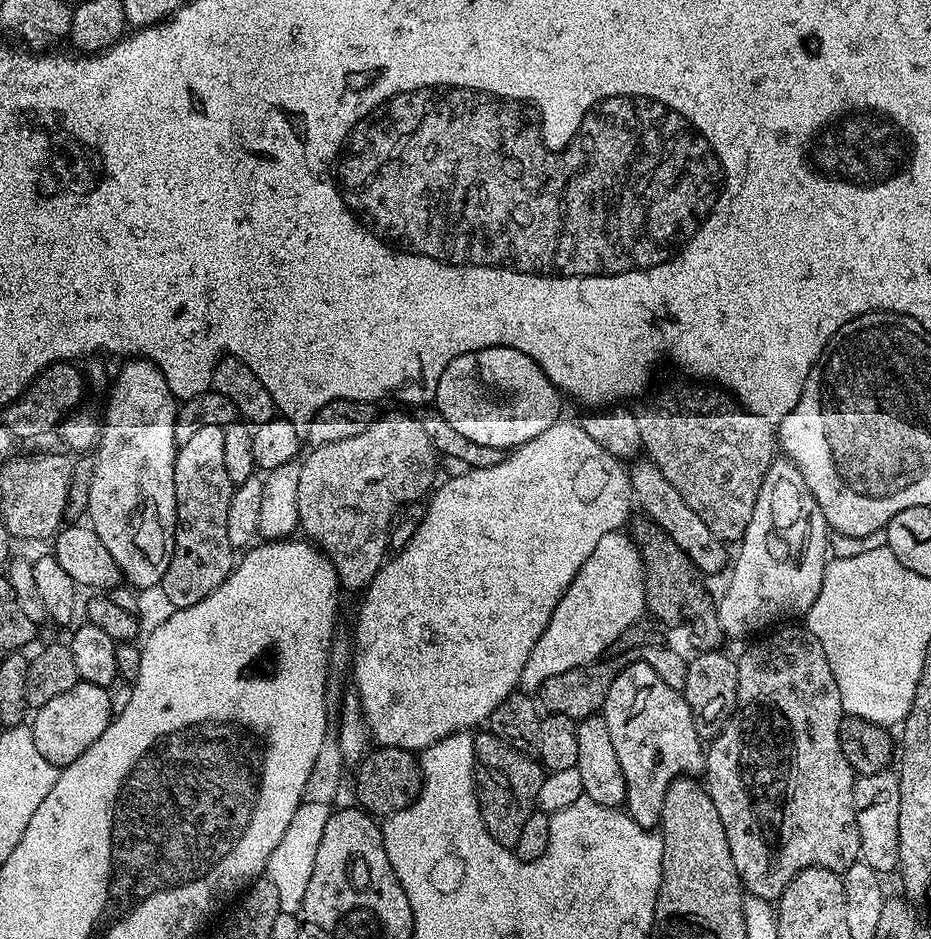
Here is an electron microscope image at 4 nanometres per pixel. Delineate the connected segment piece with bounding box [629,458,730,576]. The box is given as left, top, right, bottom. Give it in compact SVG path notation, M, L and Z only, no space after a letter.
M647 458L637 459L629 467L629 480L635 505L644 511L645 515L667 533L668 537L679 549L686 553L697 571L703 575L716 574L727 567L730 552L727 552L725 541L714 537L698 514L686 505L685 499L666 477L657 469L655 463Z

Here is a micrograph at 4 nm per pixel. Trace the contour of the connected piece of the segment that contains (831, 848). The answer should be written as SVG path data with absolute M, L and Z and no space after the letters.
M780 626L753 639L751 641L753 644L741 656L738 656L736 708L732 712L732 717L726 722L726 726L717 734L715 740L707 745L702 773L710 798L718 810L718 818L722 818L722 826L726 830L726 842L730 842L730 858L734 858L734 866L740 875L743 891L748 896L756 896L760 900L769 902L779 901L786 886L802 870L825 868L831 872L843 874L846 869L860 860L858 822L854 818L854 786L857 773L853 772L846 754L842 754L840 745L840 722L846 713L840 701L838 682L834 678L834 670L830 670L826 650L822 650L822 642L818 642L818 638L814 638L814 634L808 631L807 627L792 627L796 626Z

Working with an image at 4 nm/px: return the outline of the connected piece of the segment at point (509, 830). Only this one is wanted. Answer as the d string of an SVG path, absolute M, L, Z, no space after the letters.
M480 731L475 733L476 745L472 748L476 755L474 775L476 797L480 803L478 811L482 814L485 833L492 839L492 843L499 844L501 849L512 850L521 837L526 818L538 808L539 787L542 786L546 772L539 759L514 750L514 746L502 742L502 738L493 732Z

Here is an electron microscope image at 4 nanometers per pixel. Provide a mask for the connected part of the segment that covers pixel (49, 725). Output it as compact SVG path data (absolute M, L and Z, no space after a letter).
M79 683L70 686L66 694L58 694L58 698L46 702L46 706L35 709L33 720L30 720L30 727L34 734L34 746L38 746L38 754L46 758L46 762L63 766L74 762L98 738L102 738L102 730L111 724L114 719L114 708L112 712L112 700L109 689L93 684Z

